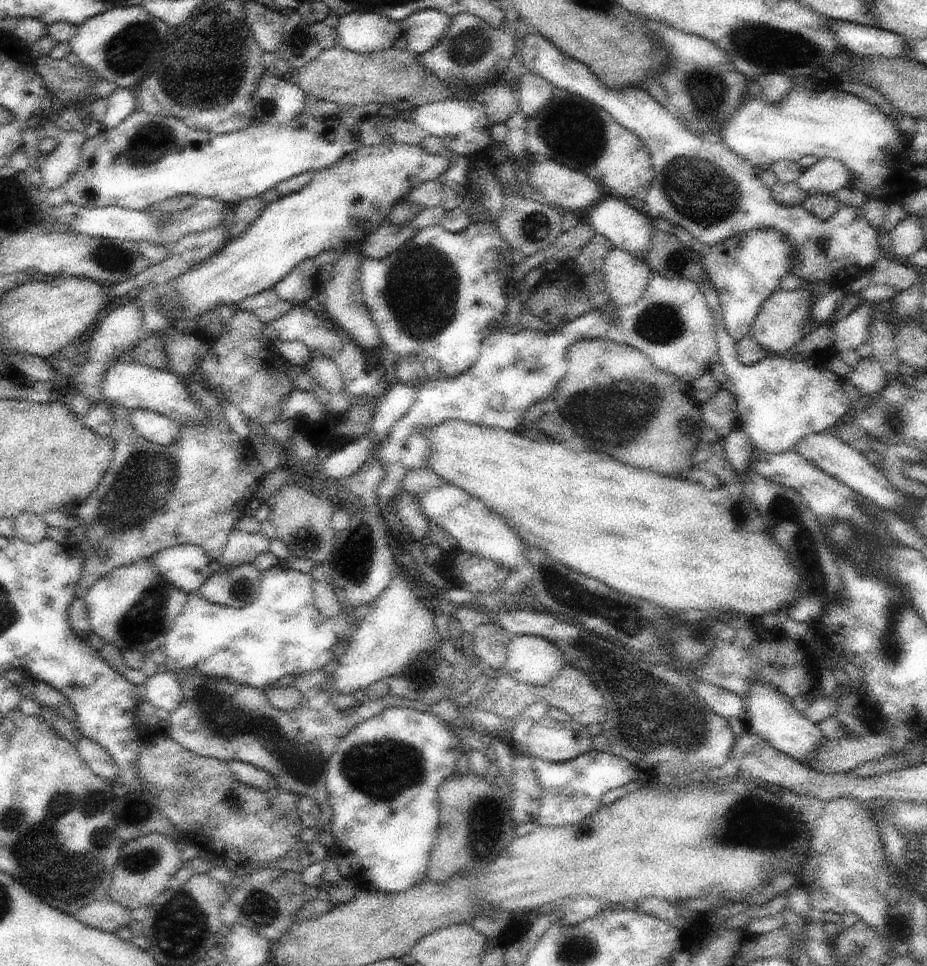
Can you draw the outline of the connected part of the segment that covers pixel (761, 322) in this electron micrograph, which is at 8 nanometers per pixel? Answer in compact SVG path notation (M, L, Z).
M804 287L795 290L776 290L760 309L754 324L752 325L751 335L756 342L768 350L772 355L783 355L792 350L796 344L802 342L802 338L806 336L804 333L804 324L809 322L812 316L812 308L810 308L810 292L806 292Z

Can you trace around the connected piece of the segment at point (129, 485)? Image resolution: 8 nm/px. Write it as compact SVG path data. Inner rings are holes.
M186 378L183 382L185 386L188 386L188 390L190 390L190 394L192 394L192 400L196 400L196 402L202 406L202 410L206 412L206 420L204 420L202 424L198 424L198 426L190 426L190 424L186 426L186 424L182 424L182 426L180 426L180 436L178 436L178 440L170 446L157 445L146 440L136 428L134 428L132 422L128 420L130 409L124 408L124 406L112 406L108 400L105 400L106 404L109 404L110 408L114 410L115 423L114 428L112 428L111 436L112 440L114 440L114 456L98 488L96 488L96 490L84 501L84 504L78 506L74 511L76 518L80 518L82 524L86 524L86 526L84 526L85 528L83 528L83 533L86 532L86 534L84 534L86 538L82 540L84 542L78 544L79 549L84 552L84 568L82 569L80 580L78 580L75 590L75 595L78 599L83 599L86 594L88 594L93 584L96 584L102 576L108 574L108 572L112 572L115 568L137 563L140 559L148 560L154 558L154 556L160 554L164 548L172 548L172 546L184 543L200 546L200 548L210 556L210 560L213 560L216 565L216 562L222 558L222 552L224 552L226 548L232 530L235 529L234 526L236 526L238 520L244 516L244 508L246 508L248 502L252 500L252 497L255 496L256 491L262 484L263 478L265 477L264 474L266 473L264 466L262 466L262 462L260 462L258 456L256 456L251 440L242 438L230 424L228 424L224 416L224 410L220 404L218 404L218 399L208 390L208 388L206 388L204 382L200 382L200 380L196 380L196 378Z

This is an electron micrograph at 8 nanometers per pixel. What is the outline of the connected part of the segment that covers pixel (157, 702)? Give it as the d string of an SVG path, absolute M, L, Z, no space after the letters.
M157 672L145 684L147 700L157 709L162 708L172 714L184 700L182 684L173 672Z

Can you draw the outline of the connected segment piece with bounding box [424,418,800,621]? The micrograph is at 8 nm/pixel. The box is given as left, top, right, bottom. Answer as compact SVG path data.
M458 418L446 420L440 426L426 428L424 436L430 440L430 448L432 448L428 468L432 472L436 472L444 482L456 485L470 496L474 496L487 504L488 508L491 508L500 518L504 518L508 522L508 526L520 536L520 540L524 542L526 548L544 550L556 562L562 561L564 566L568 564L570 570L595 578L606 586L610 584L618 592L651 601L652 604L668 608L670 612L688 611L692 608L698 608L698 610L710 610L710 608L714 610L716 608L716 610L734 610L736 613L745 614L746 618L751 621L760 620L762 615L770 614L770 612L783 613L782 608L786 604L794 605L796 598L798 598L800 576L798 576L796 568L788 560L786 552L770 536L768 526L764 524L756 506L738 489L734 490L732 487L721 484L719 487L708 490L702 483L686 478L668 478L668 476L660 476L652 470L640 470L640 468L634 468L630 464L622 464L606 453L589 449L578 452L566 448L556 440L531 440L528 437L523 437L519 431L490 428L490 426L486 428L486 426L470 424L470 422L458 420Z

